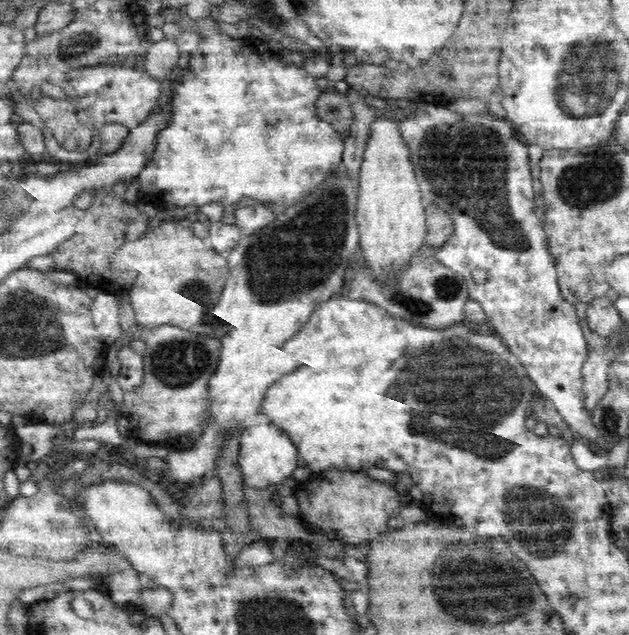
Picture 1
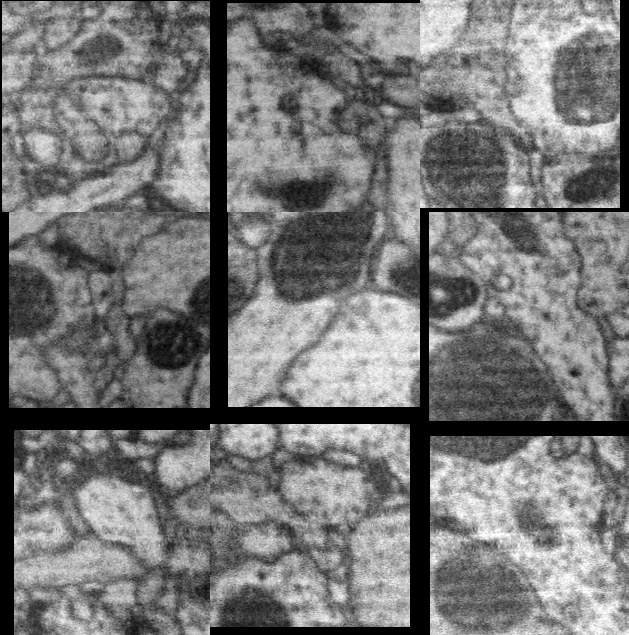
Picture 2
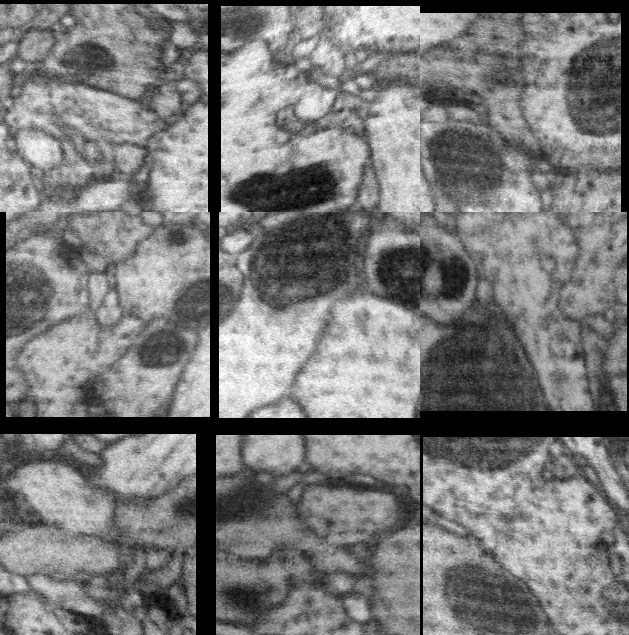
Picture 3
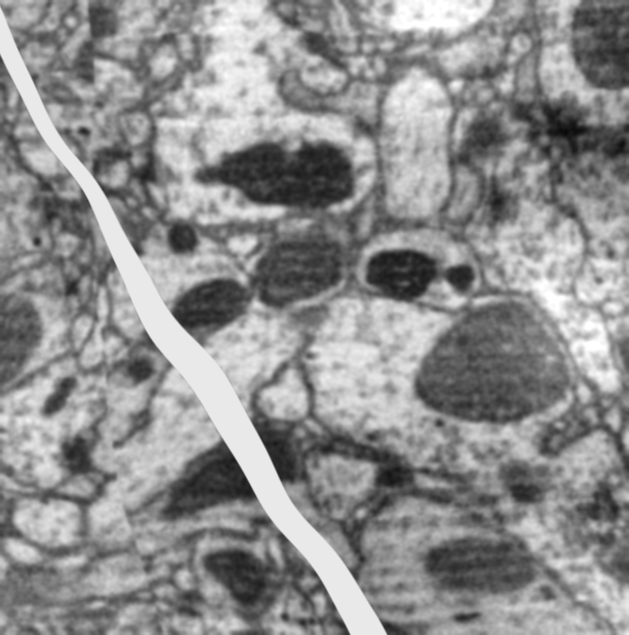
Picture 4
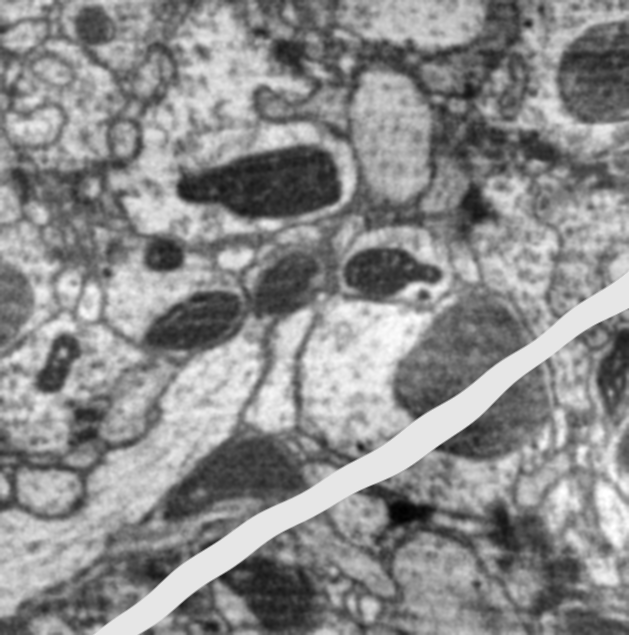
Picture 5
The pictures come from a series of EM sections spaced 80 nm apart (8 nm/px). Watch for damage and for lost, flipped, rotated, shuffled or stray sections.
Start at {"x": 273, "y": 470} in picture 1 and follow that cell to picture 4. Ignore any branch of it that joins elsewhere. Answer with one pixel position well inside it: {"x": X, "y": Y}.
{"x": 288, "y": 398}

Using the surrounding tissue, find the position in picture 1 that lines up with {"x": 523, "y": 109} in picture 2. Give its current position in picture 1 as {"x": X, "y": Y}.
{"x": 520, "y": 105}

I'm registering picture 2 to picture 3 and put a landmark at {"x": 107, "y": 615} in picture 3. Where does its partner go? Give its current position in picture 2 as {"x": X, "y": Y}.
{"x": 147, "y": 620}

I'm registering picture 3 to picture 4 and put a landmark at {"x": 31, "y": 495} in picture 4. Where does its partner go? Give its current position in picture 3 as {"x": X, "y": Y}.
{"x": 22, "y": 459}

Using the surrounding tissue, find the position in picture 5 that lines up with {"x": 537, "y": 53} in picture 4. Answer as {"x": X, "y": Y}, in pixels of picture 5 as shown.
{"x": 522, "y": 87}

